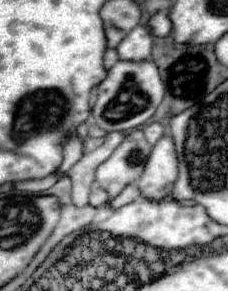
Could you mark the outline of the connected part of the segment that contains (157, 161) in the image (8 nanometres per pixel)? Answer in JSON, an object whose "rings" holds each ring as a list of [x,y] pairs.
{"rings":[[[163,136],[151,150],[139,190],[147,200],[163,200],[171,194],[177,180],[177,154],[171,136]]]}

